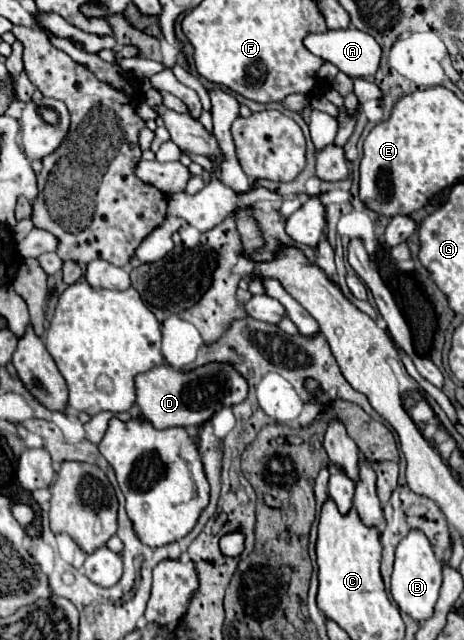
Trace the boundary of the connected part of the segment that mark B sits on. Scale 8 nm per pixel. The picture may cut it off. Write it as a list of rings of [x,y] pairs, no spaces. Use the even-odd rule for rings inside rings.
[[[410,531],[396,549],[396,563],[392,573],[392,597],[398,603],[398,607],[408,613],[414,621],[422,623],[432,617],[434,605],[438,601],[442,585],[442,563],[434,557],[434,551],[430,547],[430,541],[422,531]]]

